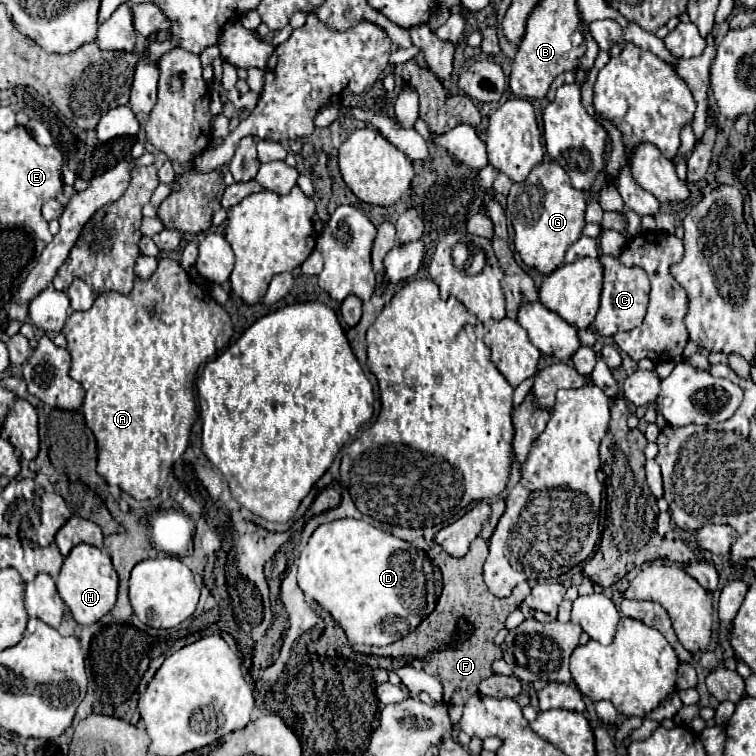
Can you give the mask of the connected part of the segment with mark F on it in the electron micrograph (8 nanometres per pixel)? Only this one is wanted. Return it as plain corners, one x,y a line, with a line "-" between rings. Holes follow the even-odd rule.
476,538
468,550
466,556
454,558
450,556
442,546
434,544
428,552
432,560
438,562
444,578
444,590
436,602
436,610
408,636
402,640
390,644
390,646
364,646
364,644
354,644
352,648
362,654
374,654
374,656
414,656
414,658
424,658
428,656
428,670
438,676
438,680
444,686
444,702
454,704
454,706
464,706
468,698
478,694
478,684
486,680
488,676
494,674
492,662
502,658
502,648
494,644
494,636
498,634
500,628
504,628
504,620
508,618
510,612
514,612
522,600
530,594
528,582
522,582
520,586
514,588
514,594
508,598
496,598
488,594
484,580
482,580
482,564
484,558
488,556
488,542
484,538
-
458,618
472,622
472,630
466,638
456,638
456,628
458,628

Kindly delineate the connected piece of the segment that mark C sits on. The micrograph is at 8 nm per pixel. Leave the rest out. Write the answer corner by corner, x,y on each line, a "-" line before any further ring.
602,254
600,262
604,264
604,288
602,288
600,310
594,320
594,330
600,336
614,336
620,330
632,330
640,326
648,306
648,276
640,268
620,266
620,260
614,256

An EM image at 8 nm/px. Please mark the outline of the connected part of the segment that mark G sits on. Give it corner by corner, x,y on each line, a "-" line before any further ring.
542,162
524,182
512,184
506,212
510,214
514,228
514,248
522,262
542,276
550,276
560,268
568,246
582,236
582,228
586,226
586,194
572,188
566,170
558,162

